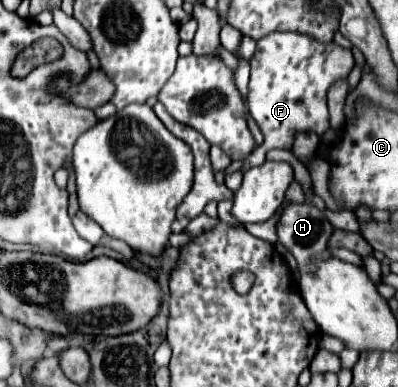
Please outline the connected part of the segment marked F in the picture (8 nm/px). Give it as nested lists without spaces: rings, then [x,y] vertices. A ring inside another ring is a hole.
[[[282,31],[270,33],[256,43],[256,51],[250,57],[250,83],[248,83],[248,109],[258,129],[264,135],[264,142],[257,146],[243,161],[244,173],[266,160],[271,149],[292,149],[294,135],[300,131],[314,131],[324,135],[330,128],[328,89],[348,77],[354,67],[350,49],[336,43],[322,45],[308,35]]]

